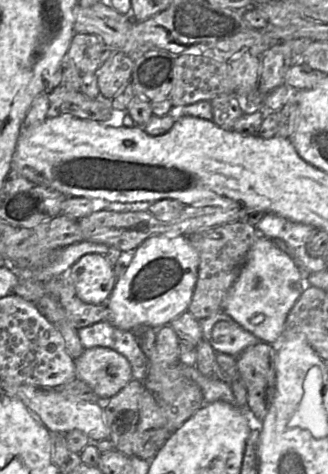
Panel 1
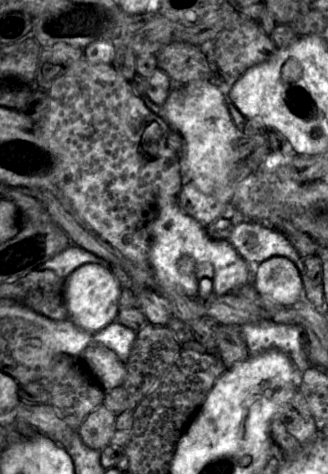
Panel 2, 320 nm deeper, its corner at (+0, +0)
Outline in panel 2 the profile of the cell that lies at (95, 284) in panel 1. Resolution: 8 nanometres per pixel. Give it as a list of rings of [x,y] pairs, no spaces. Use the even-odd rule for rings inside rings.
[[[85,264],[73,271],[66,279],[64,296],[69,319],[79,328],[95,333],[117,320],[119,308],[119,287],[113,274],[97,264]]]

